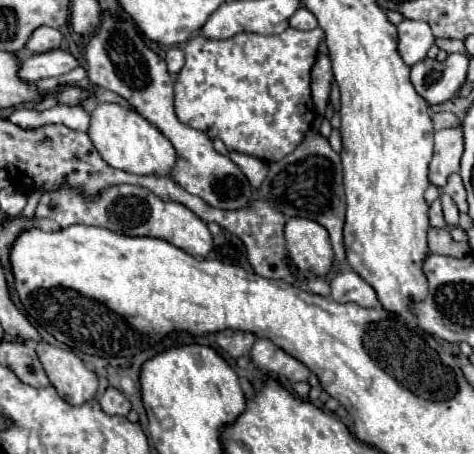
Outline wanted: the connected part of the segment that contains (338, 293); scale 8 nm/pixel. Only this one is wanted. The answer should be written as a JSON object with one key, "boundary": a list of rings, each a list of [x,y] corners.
{"boundary":[[[343,270],[331,282],[331,298],[335,302],[355,302],[363,308],[379,304],[377,292],[353,270]]]}

